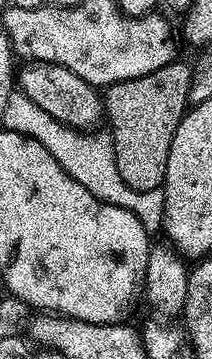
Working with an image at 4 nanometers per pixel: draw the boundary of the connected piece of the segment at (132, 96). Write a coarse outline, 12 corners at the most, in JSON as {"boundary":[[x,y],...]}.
{"boundary":[[180,63],[108,86],[115,164],[135,191],[165,184],[190,108]]}

